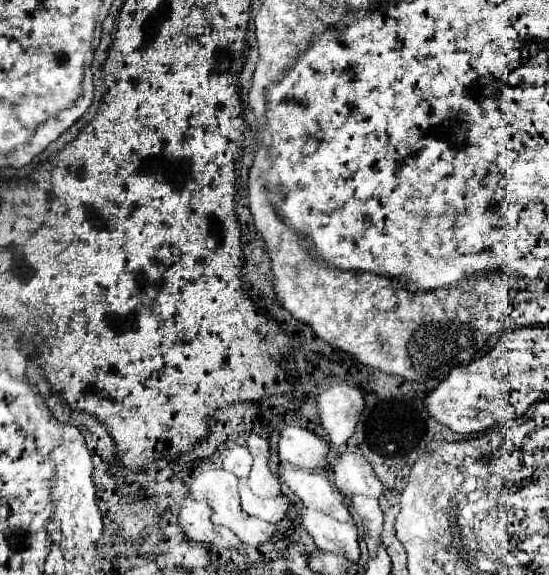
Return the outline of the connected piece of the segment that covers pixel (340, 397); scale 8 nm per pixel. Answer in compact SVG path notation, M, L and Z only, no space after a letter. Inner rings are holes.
M346 383L324 385L316 397L316 403L320 425L326 429L330 445L344 445L352 437L358 417L364 409L362 391Z

